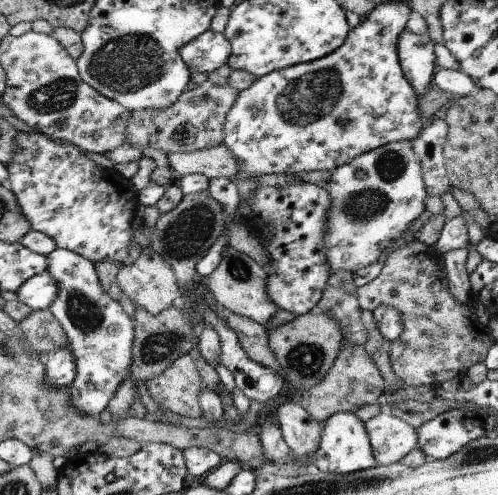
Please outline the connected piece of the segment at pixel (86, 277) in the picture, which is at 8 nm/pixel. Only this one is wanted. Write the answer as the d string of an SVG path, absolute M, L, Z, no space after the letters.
M55 248L46 258L48 261L46 272L54 279L58 287L57 297L48 310L61 326L75 360L75 377L68 386L70 404L74 407L74 411L97 418L99 413L107 407L121 382L124 382L125 378L130 375L134 324L131 318L123 312L118 302L112 300L103 291L99 285L94 264L89 260L75 252L59 248Z

